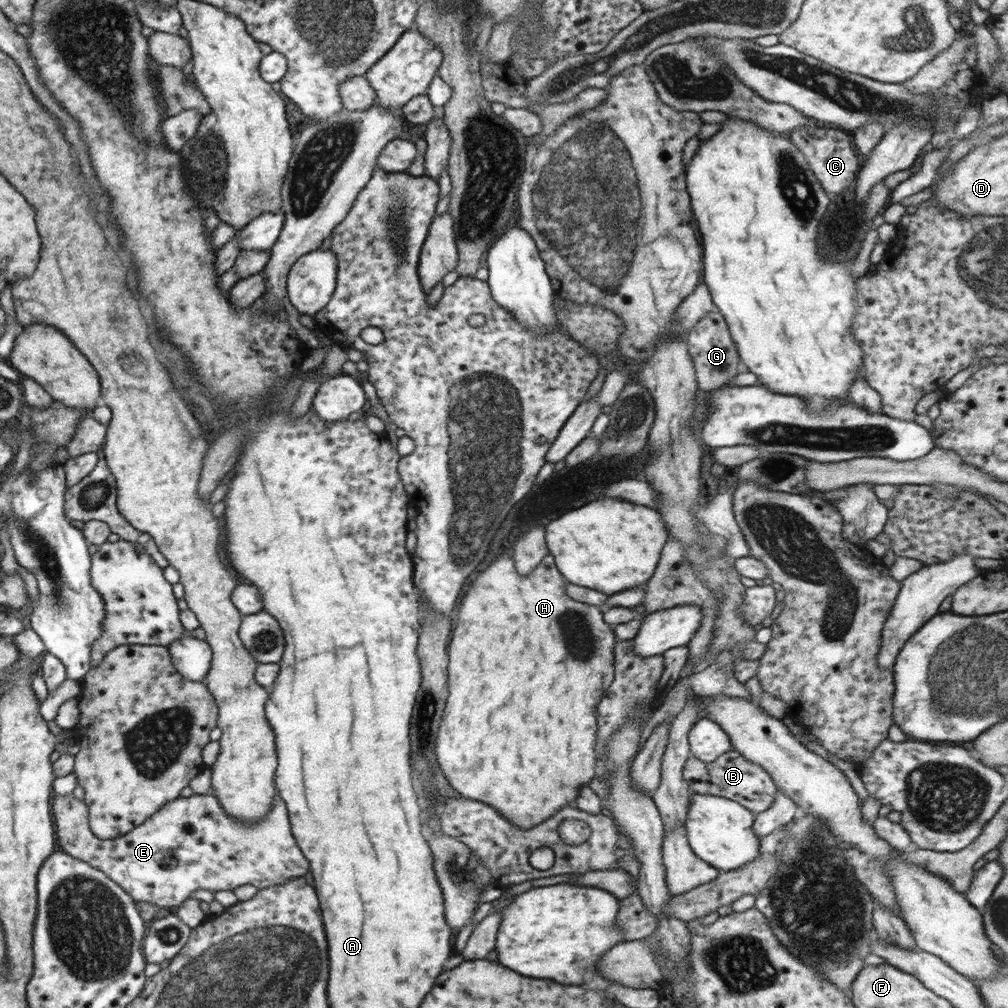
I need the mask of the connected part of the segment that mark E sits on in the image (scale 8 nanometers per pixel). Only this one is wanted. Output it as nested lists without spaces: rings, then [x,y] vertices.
[[[195,794],[180,797],[166,803],[156,814],[134,828],[133,831],[115,839],[102,840],[89,824],[89,805],[74,795],[59,796],[53,802],[60,848],[78,860],[88,861],[94,868],[101,869],[110,876],[110,880],[119,885],[134,900],[150,902],[162,908],[180,906],[196,890],[234,890],[244,884],[252,884],[258,889],[284,884],[286,881],[303,877],[309,871],[309,862],[297,845],[291,831],[286,805],[276,796],[271,809],[257,822],[246,823],[227,815],[219,800],[212,794]]]

